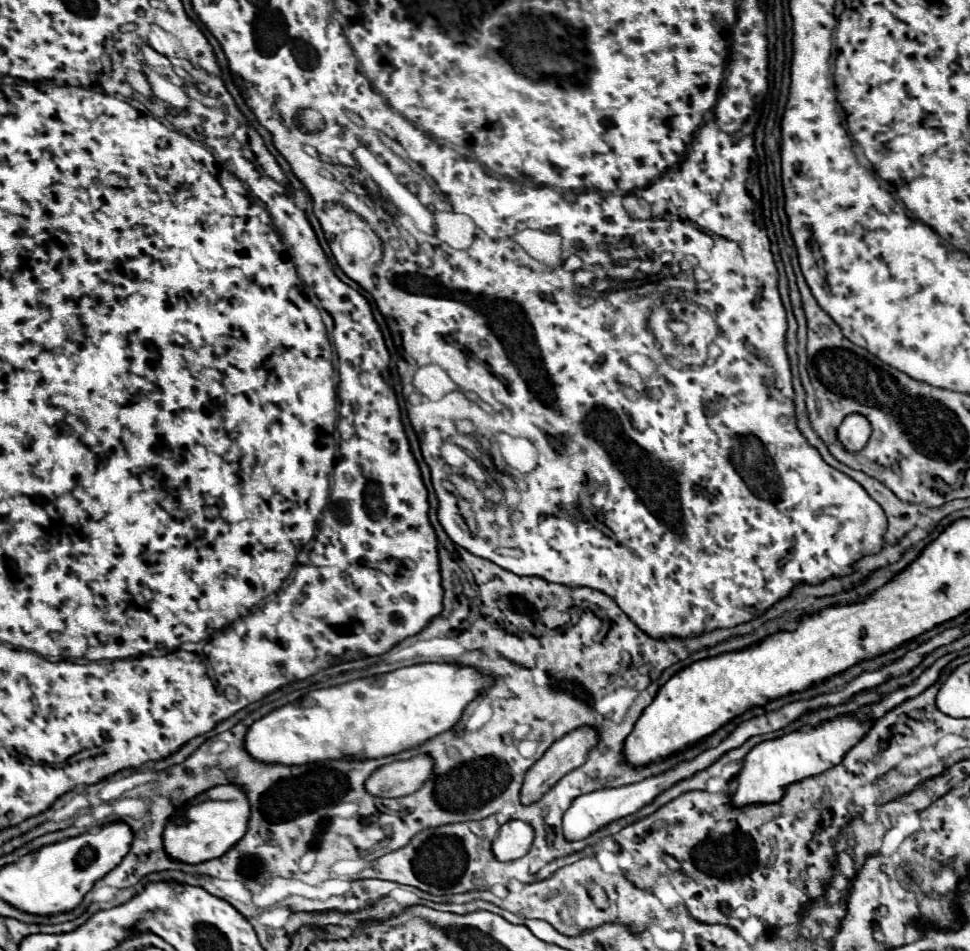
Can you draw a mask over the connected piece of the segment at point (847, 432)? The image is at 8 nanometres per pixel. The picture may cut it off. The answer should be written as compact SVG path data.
M859 414L847 416L837 430L837 440L843 444L847 452L859 452L861 448L865 448L869 436L871 436L871 426L867 418Z

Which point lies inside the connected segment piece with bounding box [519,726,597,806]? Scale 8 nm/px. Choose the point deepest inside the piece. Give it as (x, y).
(570, 752)

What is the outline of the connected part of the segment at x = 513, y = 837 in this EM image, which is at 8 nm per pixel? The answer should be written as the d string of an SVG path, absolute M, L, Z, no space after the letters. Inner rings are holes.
M521 820L505 822L499 828L497 838L493 840L493 856L501 862L511 862L517 858L523 858L533 842L533 828Z

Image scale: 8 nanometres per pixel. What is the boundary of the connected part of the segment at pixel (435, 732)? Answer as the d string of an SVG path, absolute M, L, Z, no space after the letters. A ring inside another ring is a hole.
M413 664L413 666L405 666L399 670L393 670L389 674L381 674L381 676L371 676L371 678L359 678L341 686L333 686L333 688L323 688L319 690L319 706L317 704L301 704L301 702L293 702L293 704L285 704L277 710L273 710L271 714L263 716L261 720L253 722L249 726L249 732L245 734L245 750L249 752L249 756L253 756L255 760L261 760L263 764L289 764L289 766L297 766L297 764L311 764L311 762L321 762L321 760L375 760L375 758L385 758L403 750L411 750L417 748L421 744L425 744L427 740L431 740L433 736L439 736L441 732L447 732L449 728L453 728L457 724L457 720L461 718L463 708L487 686L493 684L493 678L475 670L475 668L463 668L457 664Z

